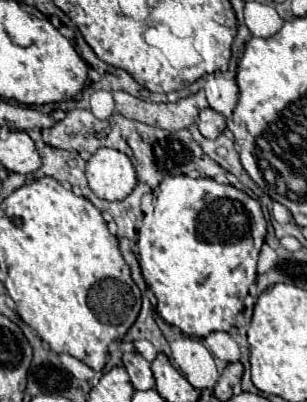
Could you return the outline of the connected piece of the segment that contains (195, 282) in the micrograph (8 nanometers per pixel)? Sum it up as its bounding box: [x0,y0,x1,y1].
[139,176,267,338]

